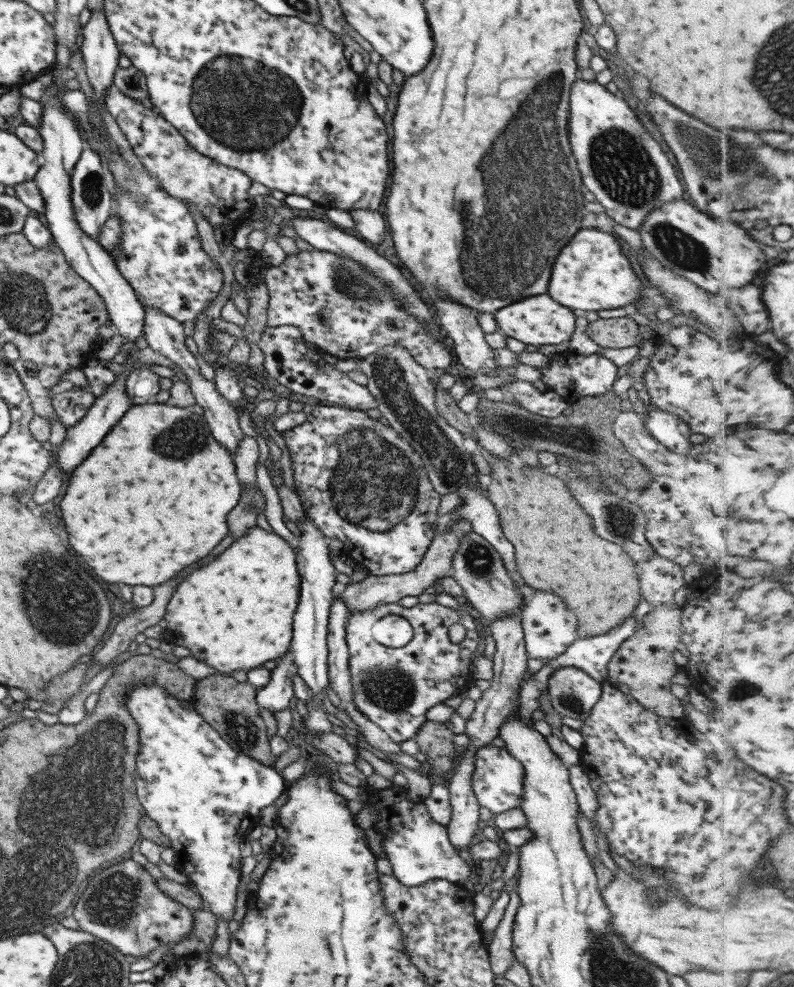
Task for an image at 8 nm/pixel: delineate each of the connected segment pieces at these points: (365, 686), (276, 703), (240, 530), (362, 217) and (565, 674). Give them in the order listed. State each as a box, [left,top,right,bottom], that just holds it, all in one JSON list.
[[345,602,480,743],[256,658,298,714],[228,488,266,538],[349,206,386,247],[549,666,602,720]]

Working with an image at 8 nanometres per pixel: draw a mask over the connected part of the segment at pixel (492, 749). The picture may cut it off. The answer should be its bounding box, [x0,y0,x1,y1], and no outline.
[472,744,524,815]

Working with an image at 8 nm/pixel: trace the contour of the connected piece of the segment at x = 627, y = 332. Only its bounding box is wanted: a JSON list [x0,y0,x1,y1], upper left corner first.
[586,317,640,348]

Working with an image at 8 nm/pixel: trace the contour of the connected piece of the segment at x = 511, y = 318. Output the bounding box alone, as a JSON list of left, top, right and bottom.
[495,294,576,346]

